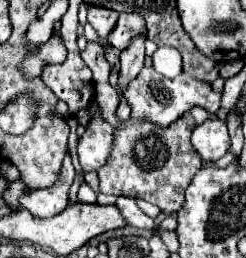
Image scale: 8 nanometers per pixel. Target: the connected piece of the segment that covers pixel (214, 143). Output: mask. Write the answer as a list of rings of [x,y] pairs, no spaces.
[[[217,116],[205,120],[203,124],[197,124],[191,136],[191,144],[203,160],[219,160],[229,150],[227,124]]]

